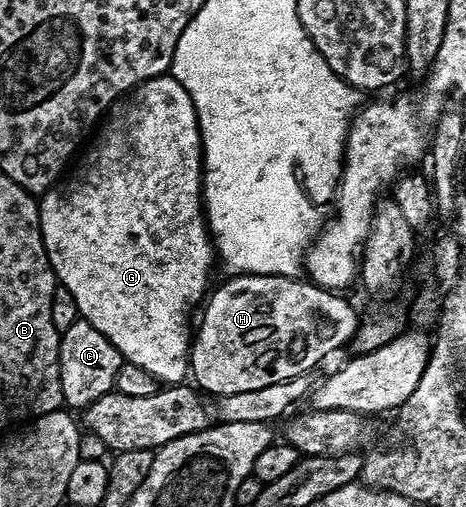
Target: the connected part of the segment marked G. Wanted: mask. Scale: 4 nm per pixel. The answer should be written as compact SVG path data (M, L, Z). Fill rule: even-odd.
M166 72L139 84L135 89L124 94L122 98L117 99L105 111L92 138L88 143L88 146L90 145L89 151L85 155L83 155L84 153L80 155L80 158L82 157L81 163L79 163L79 158L76 165L68 171L64 180L58 181L56 186L40 195L41 235L45 245L45 254L49 257L56 281L65 286L67 292L71 292L77 305L78 315L84 321L90 322L95 328L99 328L99 332L103 332L103 336L107 336L107 340L111 340L111 344L115 344L115 348L120 352L124 361L139 364L139 368L143 368L143 372L151 372L151 376L155 376L158 383L184 383L190 373L191 326L189 330L189 313L193 309L196 311L199 303L206 297L207 291L210 289L209 273L213 270L213 262L215 266L213 240L205 221L201 200L201 133L199 132L197 109L191 96L187 96L187 88L183 88L183 84L179 84L179 80L175 80L172 73Z

